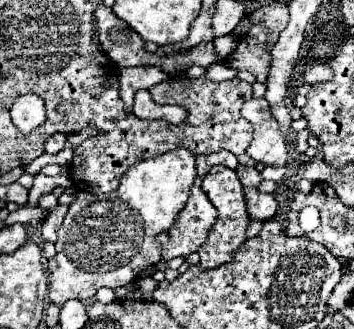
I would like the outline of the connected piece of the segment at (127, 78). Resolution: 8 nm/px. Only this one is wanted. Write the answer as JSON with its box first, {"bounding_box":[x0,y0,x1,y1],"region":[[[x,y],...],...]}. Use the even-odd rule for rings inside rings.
{"bounding_box":[119,67,167,113],"region":[[[135,67],[135,69],[121,69],[119,75],[119,97],[123,101],[125,113],[131,111],[133,95],[137,89],[151,89],[153,85],[165,81],[167,75],[157,67]]]}

